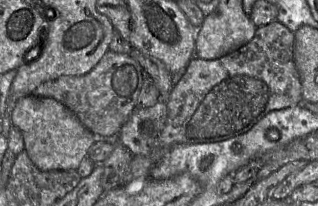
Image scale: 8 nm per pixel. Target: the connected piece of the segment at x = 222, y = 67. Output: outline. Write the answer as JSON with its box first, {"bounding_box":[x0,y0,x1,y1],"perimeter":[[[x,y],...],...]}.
{"bounding_box":[127,20,302,181],"perimeter":[[[275,20],[257,27],[251,41],[223,57],[214,60],[193,57],[166,99],[167,121],[159,135],[156,151],[150,156],[134,155],[127,181],[145,181],[150,178],[153,165],[176,144],[223,141],[247,132],[270,111],[301,104],[302,89],[294,63],[294,42],[295,33]]]}

